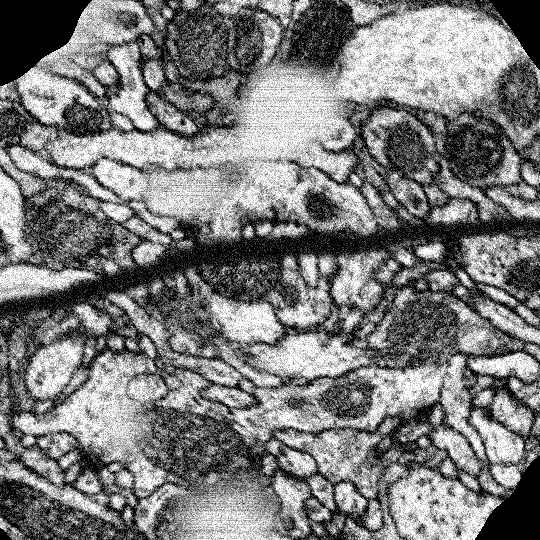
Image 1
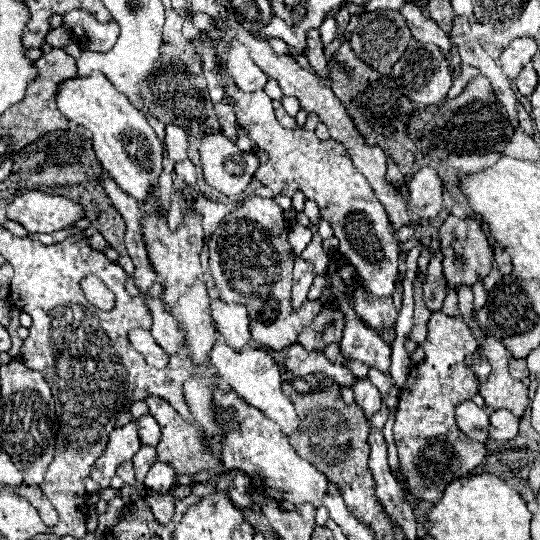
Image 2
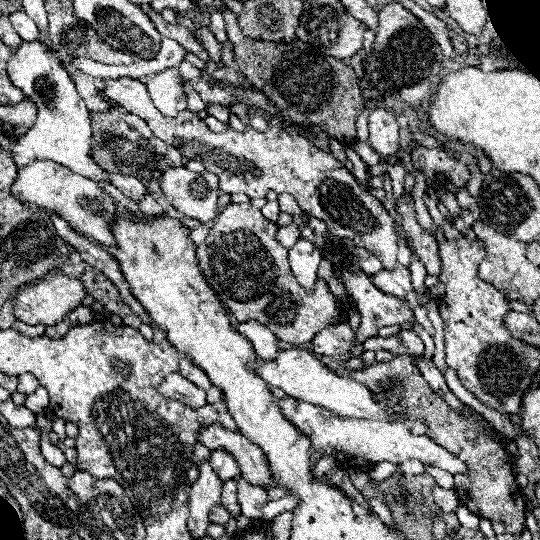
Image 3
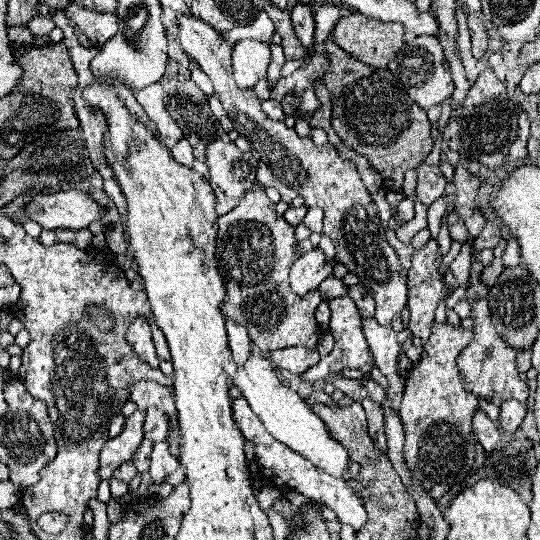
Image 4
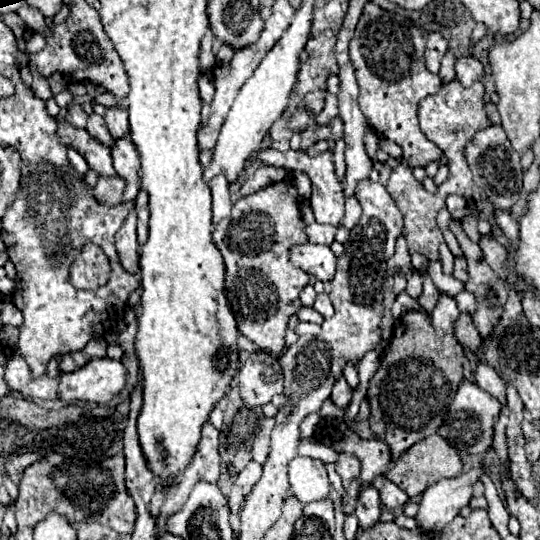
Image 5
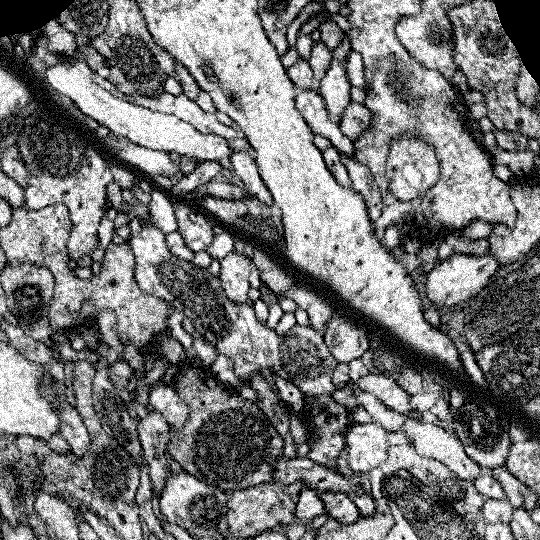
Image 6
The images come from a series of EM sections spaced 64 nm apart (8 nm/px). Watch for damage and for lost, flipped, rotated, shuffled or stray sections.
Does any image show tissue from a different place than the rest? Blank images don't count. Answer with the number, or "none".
none

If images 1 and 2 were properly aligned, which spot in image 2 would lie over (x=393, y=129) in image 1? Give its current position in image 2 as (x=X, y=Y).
(x=467, y=242)

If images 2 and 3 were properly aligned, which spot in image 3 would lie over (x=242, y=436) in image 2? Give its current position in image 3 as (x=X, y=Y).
(x=311, y=429)

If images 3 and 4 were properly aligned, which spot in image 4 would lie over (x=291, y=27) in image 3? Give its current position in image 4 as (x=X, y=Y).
(x=387, y=56)

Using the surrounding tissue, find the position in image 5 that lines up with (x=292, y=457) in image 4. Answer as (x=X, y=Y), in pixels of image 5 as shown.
(x=240, y=84)

